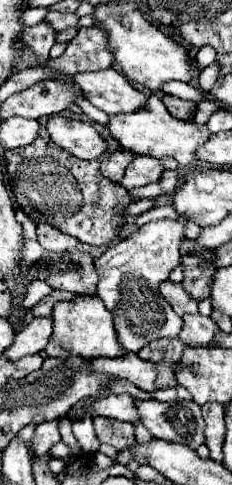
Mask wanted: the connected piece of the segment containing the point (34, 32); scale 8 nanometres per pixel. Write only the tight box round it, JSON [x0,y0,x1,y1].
[21,22,57,64]

